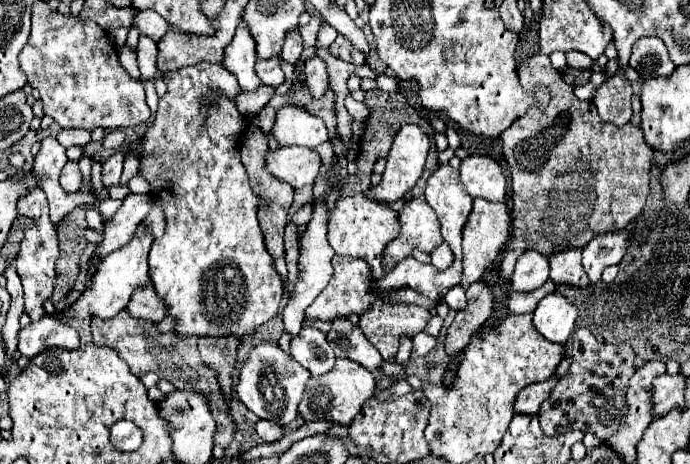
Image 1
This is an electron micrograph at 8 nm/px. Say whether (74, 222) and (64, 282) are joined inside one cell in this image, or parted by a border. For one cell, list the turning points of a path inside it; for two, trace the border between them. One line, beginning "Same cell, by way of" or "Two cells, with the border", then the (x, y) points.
Same cell, by way of (69, 252)

